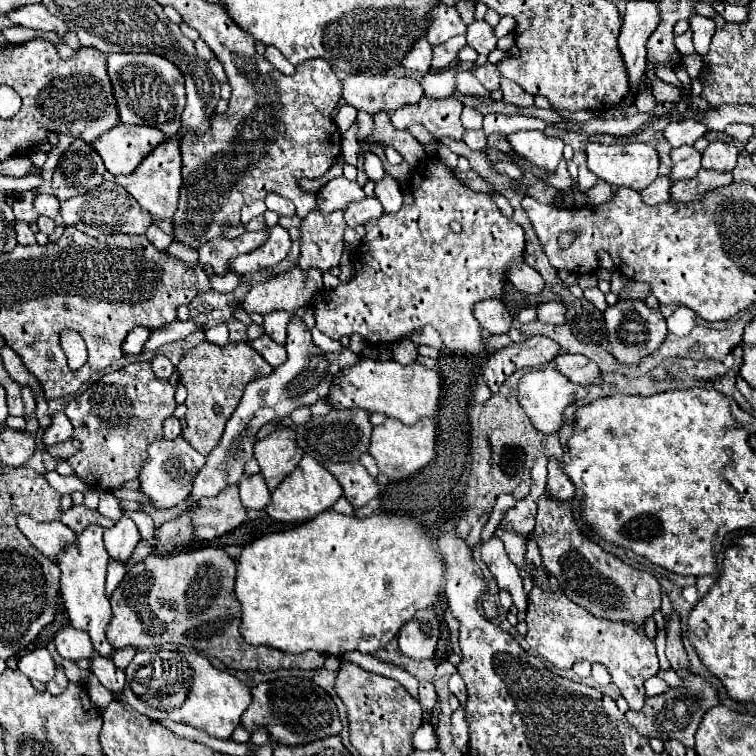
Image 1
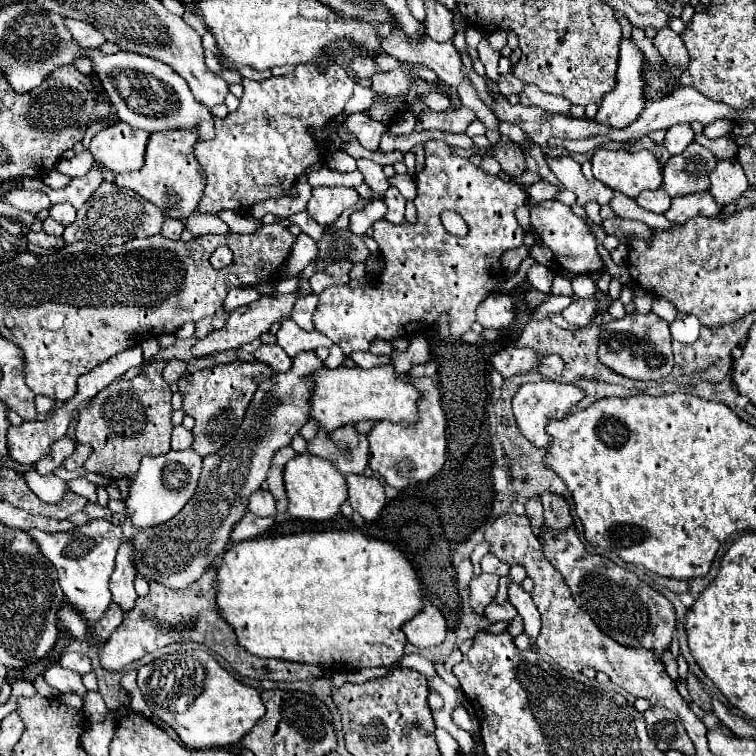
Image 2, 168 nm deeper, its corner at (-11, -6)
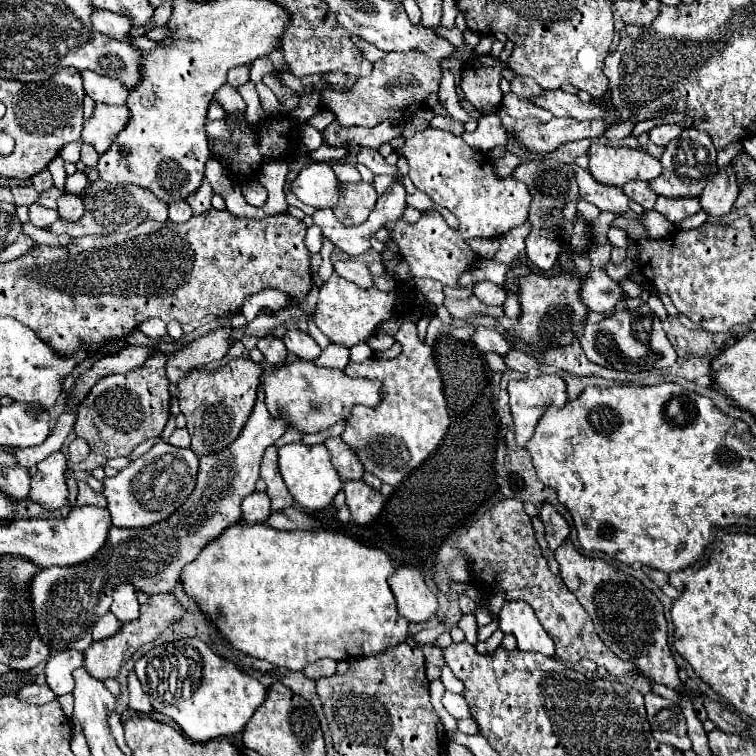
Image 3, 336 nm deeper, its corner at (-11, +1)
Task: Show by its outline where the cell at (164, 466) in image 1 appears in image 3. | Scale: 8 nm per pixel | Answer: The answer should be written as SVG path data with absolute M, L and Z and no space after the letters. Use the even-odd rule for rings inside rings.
M165 441L155 443L145 455L141 455L137 461L121 469L115 477L105 477L103 495L107 497L107 509L111 513L111 521L115 523L115 527L133 529L133 527L149 527L153 523L167 519L175 509L179 509L187 501L187 497L195 489L197 469L199 469L199 457L191 449L179 449Z

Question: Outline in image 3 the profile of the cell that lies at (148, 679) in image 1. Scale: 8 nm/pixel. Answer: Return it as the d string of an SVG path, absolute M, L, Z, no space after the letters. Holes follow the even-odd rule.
M177 639L159 645L135 663L135 671L153 709L171 717L193 743L241 733L267 695L257 679L215 655L201 639Z

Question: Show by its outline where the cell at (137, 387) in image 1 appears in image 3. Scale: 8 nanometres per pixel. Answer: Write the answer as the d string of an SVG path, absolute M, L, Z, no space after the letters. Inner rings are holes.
M151 355L151 359L147 359L147 363L139 367L139 371L129 371L127 375L115 373L99 379L99 383L91 387L89 395L79 407L73 431L77 433L77 437L83 437L89 443L93 453L99 453L103 457L127 457L139 443L151 437L161 437L165 423L169 419L169 399L171 399L169 381L165 377L165 359L167 355Z

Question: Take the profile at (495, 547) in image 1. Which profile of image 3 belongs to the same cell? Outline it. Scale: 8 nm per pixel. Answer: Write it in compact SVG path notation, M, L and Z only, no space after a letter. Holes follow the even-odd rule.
M523 601L505 603L499 611L499 629L503 633L513 633L517 637L517 647L521 651L537 651L547 657L555 655L551 637L539 623L533 607Z

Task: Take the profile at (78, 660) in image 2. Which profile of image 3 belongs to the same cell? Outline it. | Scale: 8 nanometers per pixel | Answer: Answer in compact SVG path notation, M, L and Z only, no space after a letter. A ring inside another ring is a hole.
M59 651L53 657L49 657L47 667L45 667L45 675L47 675L47 685L51 687L51 691L59 697L65 693L73 691L73 669L83 665L83 653L81 651Z

